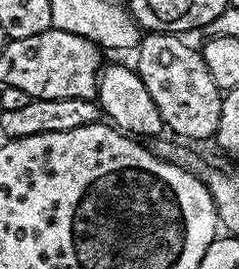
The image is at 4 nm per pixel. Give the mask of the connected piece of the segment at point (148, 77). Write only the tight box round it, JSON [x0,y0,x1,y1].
[134,33,222,143]

